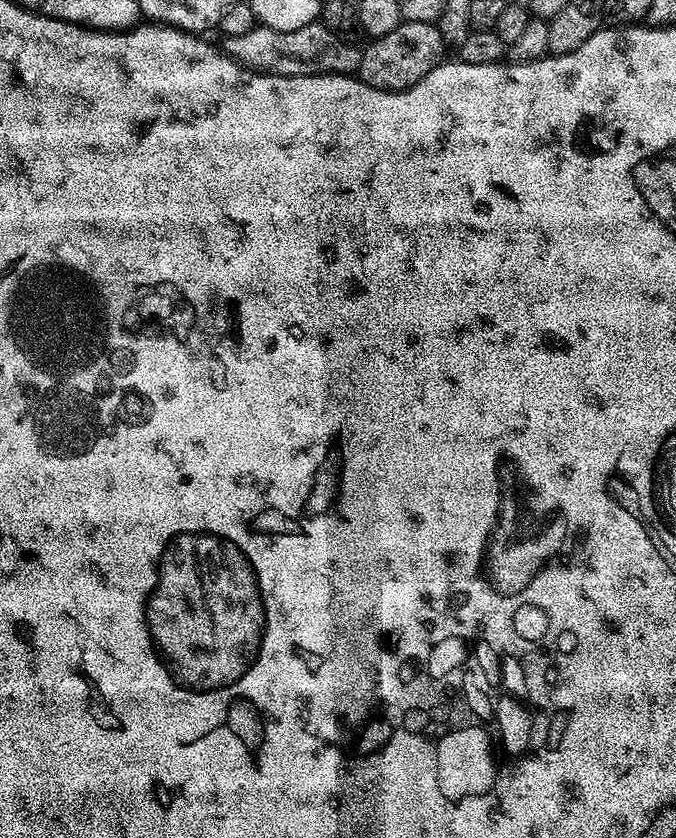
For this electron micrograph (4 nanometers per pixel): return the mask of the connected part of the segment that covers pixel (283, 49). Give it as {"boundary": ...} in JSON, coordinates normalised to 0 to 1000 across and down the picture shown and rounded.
{"boundary":[[[476,26],[447,31],[442,36],[399,36],[399,31],[380,29],[376,36],[368,36],[365,41],[336,44],[330,49],[328,56],[337,66],[348,68],[355,76],[373,82],[376,86],[391,86],[398,91],[518,91],[531,87],[536,74],[536,61],[531,56],[515,49],[504,39],[496,38],[493,33],[485,33]]]}

